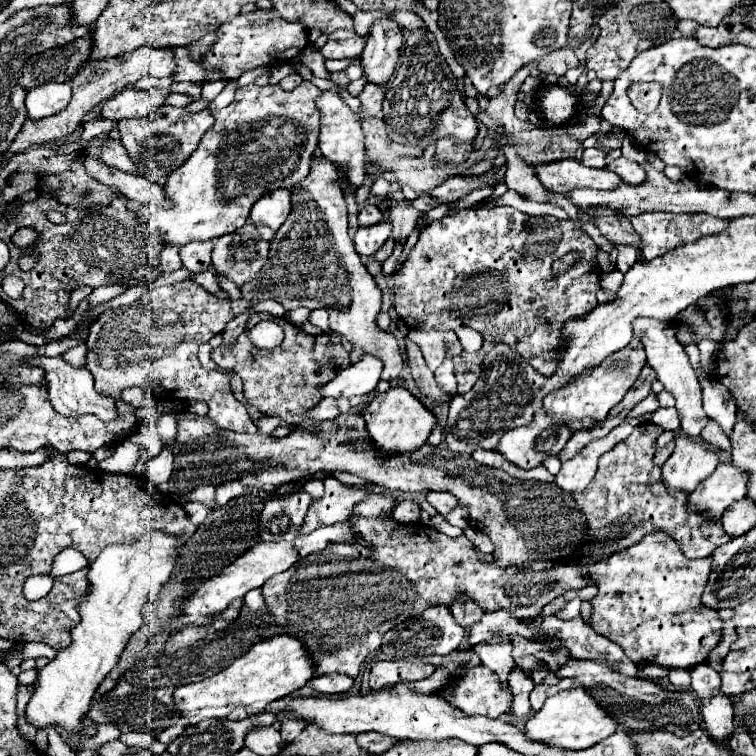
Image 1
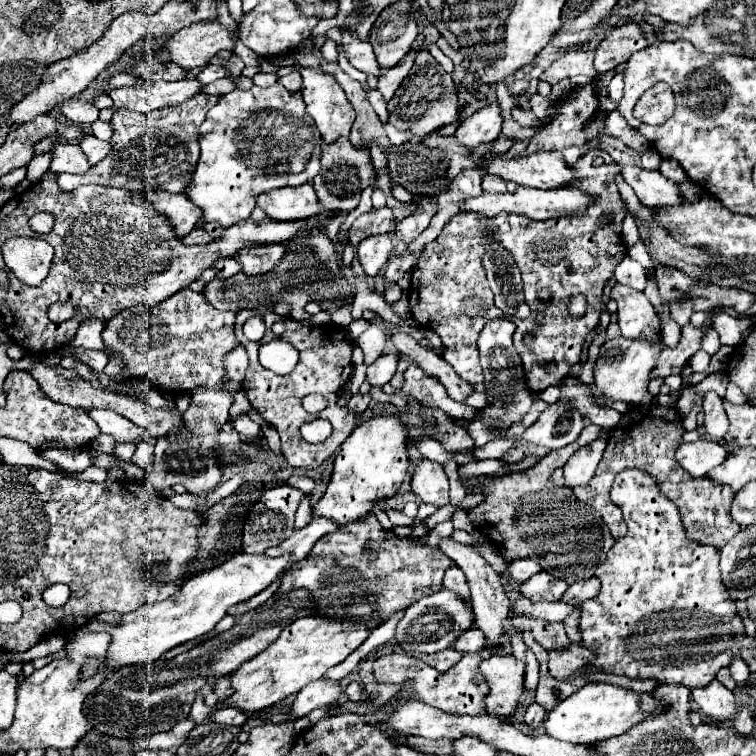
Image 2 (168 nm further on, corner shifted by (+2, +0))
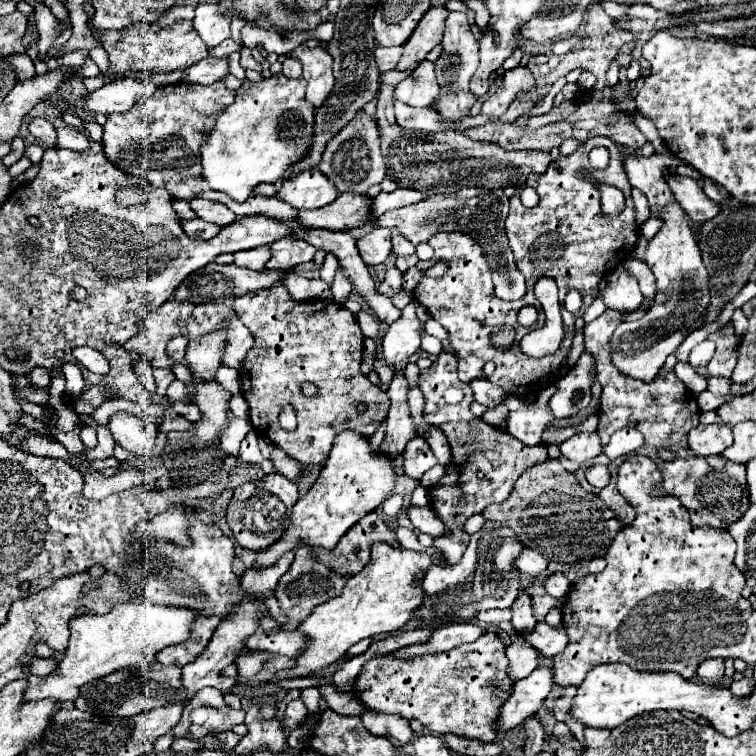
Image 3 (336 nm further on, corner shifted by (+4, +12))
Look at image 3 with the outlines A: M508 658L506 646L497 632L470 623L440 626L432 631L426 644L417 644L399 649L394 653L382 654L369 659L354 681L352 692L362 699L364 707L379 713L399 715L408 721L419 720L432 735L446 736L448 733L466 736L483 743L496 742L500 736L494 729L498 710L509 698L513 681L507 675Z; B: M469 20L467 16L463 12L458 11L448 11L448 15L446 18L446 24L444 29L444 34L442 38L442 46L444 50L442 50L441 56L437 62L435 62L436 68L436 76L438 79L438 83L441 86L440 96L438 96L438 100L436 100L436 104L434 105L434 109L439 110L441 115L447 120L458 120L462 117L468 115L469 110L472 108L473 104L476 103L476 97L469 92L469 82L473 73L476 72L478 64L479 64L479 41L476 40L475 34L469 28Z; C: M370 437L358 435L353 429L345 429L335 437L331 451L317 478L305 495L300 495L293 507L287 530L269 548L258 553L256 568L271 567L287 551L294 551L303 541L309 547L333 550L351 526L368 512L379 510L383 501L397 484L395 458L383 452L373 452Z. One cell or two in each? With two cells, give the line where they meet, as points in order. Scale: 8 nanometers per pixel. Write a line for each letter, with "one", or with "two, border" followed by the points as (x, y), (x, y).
A: two, border (485, 629), (477, 639), (460, 643), (446, 651), (406, 658), (393, 653)
B: one
C: one

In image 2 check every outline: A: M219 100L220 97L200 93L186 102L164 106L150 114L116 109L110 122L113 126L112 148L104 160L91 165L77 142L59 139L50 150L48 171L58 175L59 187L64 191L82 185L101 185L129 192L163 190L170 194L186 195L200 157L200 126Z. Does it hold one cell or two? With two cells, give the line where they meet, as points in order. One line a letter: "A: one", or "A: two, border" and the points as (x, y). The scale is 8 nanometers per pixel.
A: two, border (92, 166), (81, 174), (61, 172), (58, 175)

